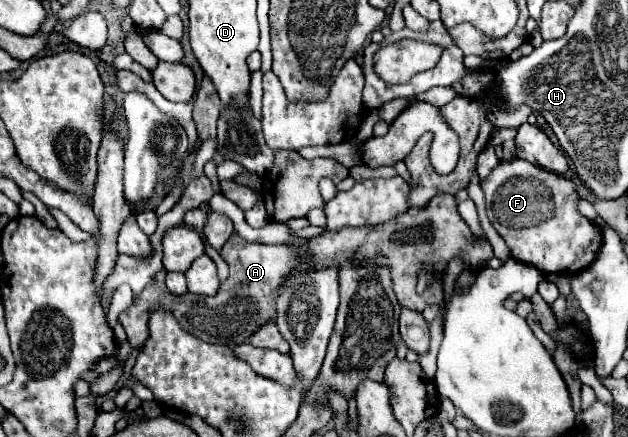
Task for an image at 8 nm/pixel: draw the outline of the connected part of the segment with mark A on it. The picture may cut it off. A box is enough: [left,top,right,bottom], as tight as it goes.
[118,234,298,348]

